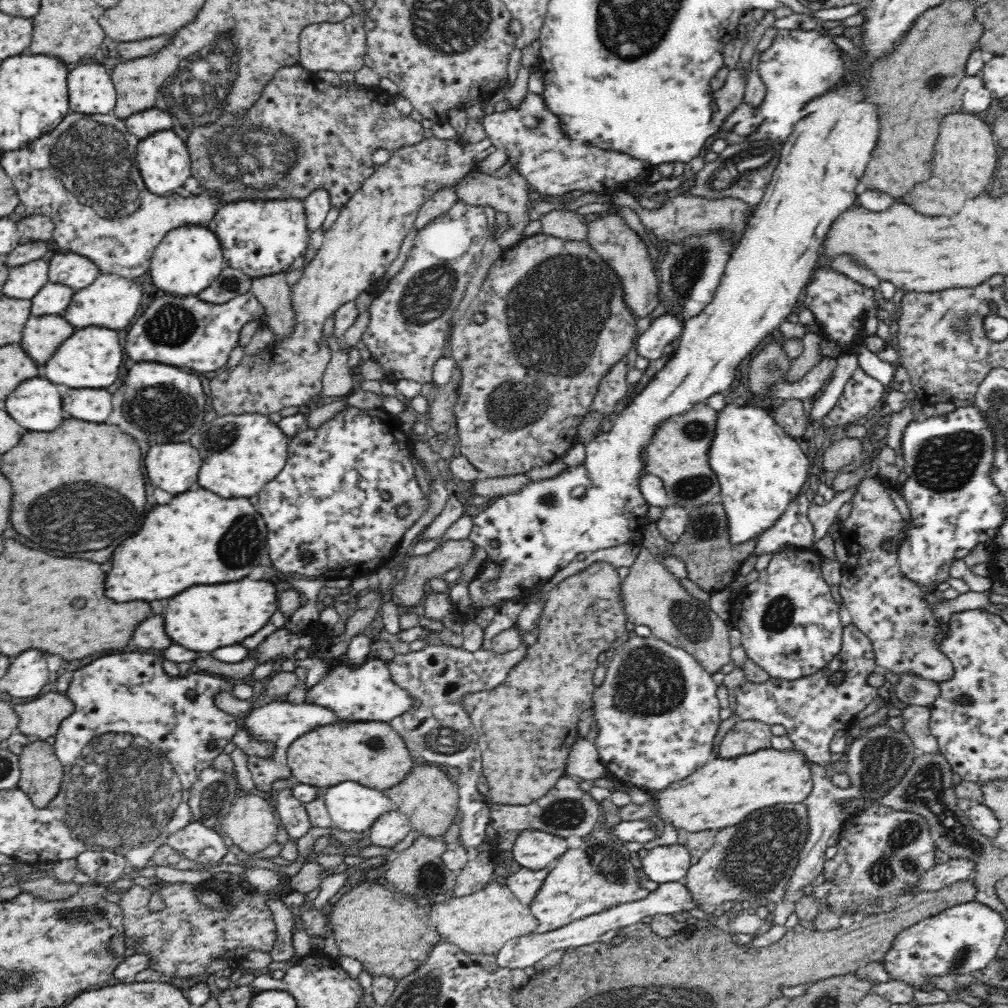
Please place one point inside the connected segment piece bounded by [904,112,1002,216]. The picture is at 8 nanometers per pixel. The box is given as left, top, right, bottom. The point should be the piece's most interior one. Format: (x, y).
(966, 155)

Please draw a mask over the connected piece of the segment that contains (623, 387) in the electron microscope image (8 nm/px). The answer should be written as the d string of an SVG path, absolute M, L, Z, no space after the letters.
M626 358L620 360L602 377L589 410L600 412L604 418L614 417L618 402L624 400L628 392L626 374L629 370L626 364Z

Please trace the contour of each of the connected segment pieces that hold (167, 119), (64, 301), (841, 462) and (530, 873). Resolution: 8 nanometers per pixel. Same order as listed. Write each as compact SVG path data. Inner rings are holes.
M152 108L132 114L132 116L123 119L123 121L130 134L133 134L139 140L144 140L144 138L152 136L154 132L172 129L173 119L168 110Z
M48 281L32 297L31 316L62 315L76 290Z
M844 436L834 441L824 452L823 467L828 472L840 472L841 468L859 461L864 452L863 440Z
M520 867L506 879L506 885L515 894L517 900L528 907L550 871L549 867L539 871Z

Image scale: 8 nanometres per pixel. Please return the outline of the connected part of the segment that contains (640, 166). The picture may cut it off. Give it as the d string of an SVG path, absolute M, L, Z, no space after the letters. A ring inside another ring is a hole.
M528 91L524 99L518 104L518 108L508 109L505 112L492 115L484 114L481 119L487 136L492 140L491 144L496 148L504 148L513 168L518 171L526 180L527 183L535 188L536 191L543 195L550 195L552 198L572 192L572 190L585 190L585 194L568 203L560 202L554 199L550 202L541 201L533 202L530 206L528 217L530 221L538 220L552 210L572 211L584 205L586 198L590 198L590 194L605 193L612 197L614 192L618 192L620 184L628 182L628 180L640 180L646 178L653 166L650 163L645 163L642 160L632 158L632 156L622 152L600 149L586 143L584 141L572 140L562 131L558 116L555 116L547 107L542 99L542 95Z

